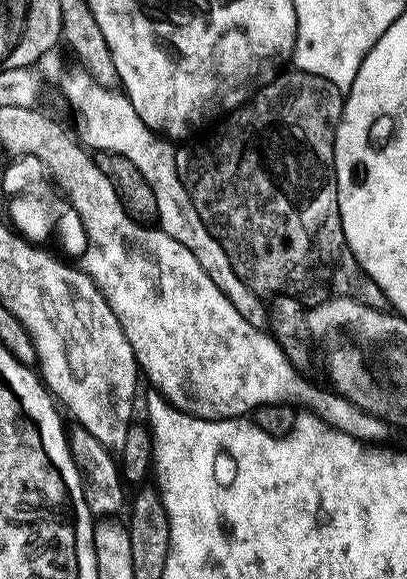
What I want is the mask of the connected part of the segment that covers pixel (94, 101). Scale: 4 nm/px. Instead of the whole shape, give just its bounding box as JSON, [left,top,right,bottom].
[62,66,270,329]

